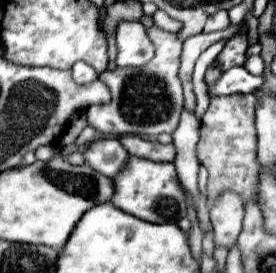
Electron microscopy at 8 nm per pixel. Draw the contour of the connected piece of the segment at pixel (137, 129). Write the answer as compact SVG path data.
M150 27L148 37L152 39L156 53L144 67L116 67L114 71L106 69L100 73L100 79L112 93L112 101L106 105L88 107L88 123L98 133L156 137L160 133L174 133L178 127L184 105L182 85L178 79L182 41L176 37L176 33L166 33L158 27Z

